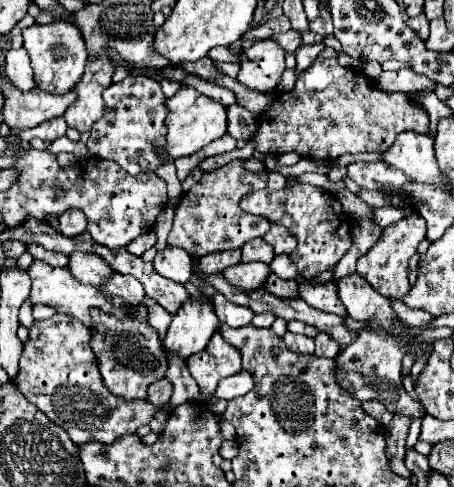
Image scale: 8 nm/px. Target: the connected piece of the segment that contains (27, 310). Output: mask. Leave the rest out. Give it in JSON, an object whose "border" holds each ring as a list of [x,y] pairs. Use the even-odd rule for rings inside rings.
{"border":[[[27,299],[27,301],[21,305],[21,309],[19,309],[19,323],[21,323],[21,325],[25,325],[27,329],[33,325],[31,309],[33,309],[33,305],[31,305],[31,301],[29,301],[29,299]]]}

